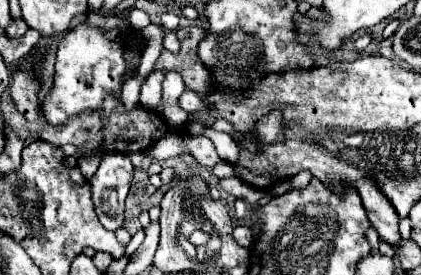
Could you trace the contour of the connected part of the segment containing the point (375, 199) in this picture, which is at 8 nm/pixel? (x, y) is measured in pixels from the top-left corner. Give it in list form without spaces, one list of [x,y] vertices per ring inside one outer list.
[[[358,180],[356,182],[356,190],[362,198],[362,204],[368,212],[368,218],[372,222],[372,226],[376,228],[376,232],[380,234],[380,238],[390,244],[390,246],[398,246],[400,238],[400,230],[398,230],[398,214],[394,214],[392,204],[384,198],[384,194],[378,190],[378,186],[372,180]]]

